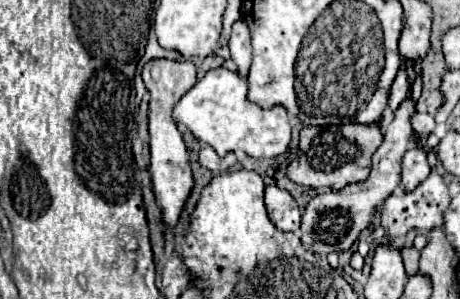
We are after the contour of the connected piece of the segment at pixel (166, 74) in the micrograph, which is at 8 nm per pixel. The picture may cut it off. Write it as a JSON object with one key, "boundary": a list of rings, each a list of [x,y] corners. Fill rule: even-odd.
{"boundary":[[[154,58],[144,64],[142,68],[142,78],[146,84],[146,90],[150,92],[149,102],[149,146],[152,152],[150,158],[149,173],[152,176],[152,188],[162,212],[162,220],[172,226],[180,210],[192,190],[192,170],[188,164],[188,150],[182,140],[182,134],[172,118],[172,108],[174,104],[194,86],[196,82],[196,66],[194,62],[176,62],[176,60],[166,60],[166,58]]]}

